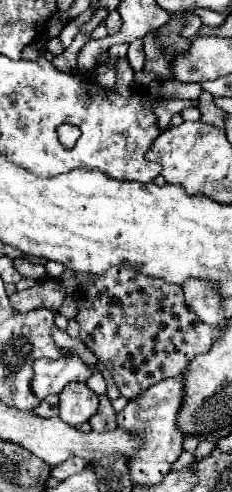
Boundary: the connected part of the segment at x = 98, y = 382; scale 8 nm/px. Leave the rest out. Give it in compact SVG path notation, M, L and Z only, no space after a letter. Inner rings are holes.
M91 366L91 370L93 370L93 374L91 374L91 378L89 378L89 382L85 382L95 394L105 394L105 378L103 378L103 374L95 368L95 366Z

